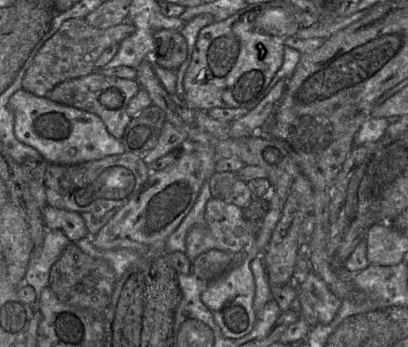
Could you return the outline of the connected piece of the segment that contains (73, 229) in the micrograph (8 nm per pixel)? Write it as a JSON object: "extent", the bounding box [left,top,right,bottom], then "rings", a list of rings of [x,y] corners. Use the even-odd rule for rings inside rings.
{"extent":[41,205,88,242],"rings":[[[45,205],[41,209],[42,220],[47,230],[61,230],[71,242],[88,235],[86,224],[79,212]]]}

